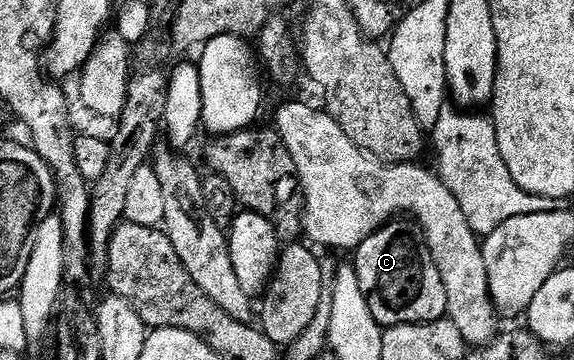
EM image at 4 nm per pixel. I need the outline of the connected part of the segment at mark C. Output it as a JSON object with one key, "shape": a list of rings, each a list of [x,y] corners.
{"shape":[[[387,222],[358,246],[353,258],[358,283],[379,326],[417,326],[420,322],[437,322],[447,317],[444,280],[440,280],[440,272],[417,222]]]}

